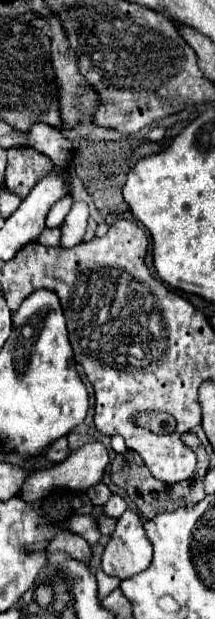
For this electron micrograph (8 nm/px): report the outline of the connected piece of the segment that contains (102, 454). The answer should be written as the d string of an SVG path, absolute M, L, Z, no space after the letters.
M95 441L95 443L87 443L77 451L71 451L69 459L59 463L57 467L51 469L43 469L43 471L33 471L27 475L27 481L23 481L23 489L19 491L21 497L25 497L25 501L39 501L39 497L47 495L47 489L67 489L67 491L87 491L89 487L93 487L95 483L99 483L103 479L103 473L109 465L109 451L103 443Z

